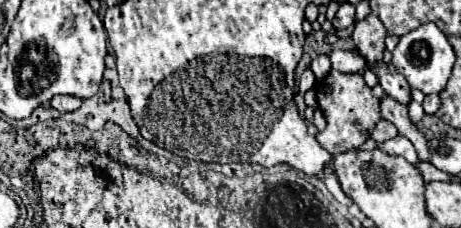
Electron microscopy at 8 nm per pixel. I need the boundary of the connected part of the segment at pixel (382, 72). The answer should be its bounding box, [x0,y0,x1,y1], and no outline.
[375,62,411,104]

